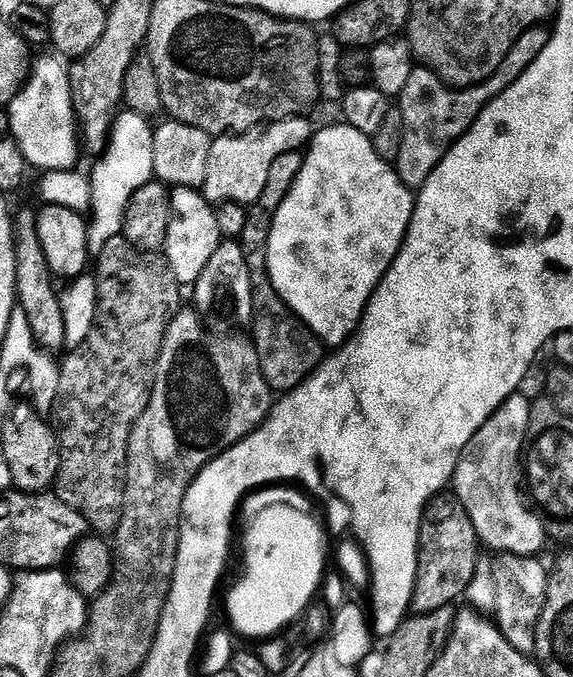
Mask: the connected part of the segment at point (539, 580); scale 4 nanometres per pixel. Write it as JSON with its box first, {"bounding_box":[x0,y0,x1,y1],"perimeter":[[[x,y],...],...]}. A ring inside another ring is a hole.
{"bounding_box":[492,554,549,654],"perimeter":[[[496,554],[492,560],[492,588],[496,591],[495,623],[510,646],[519,652],[532,654],[536,651],[536,627],[546,602],[549,569],[543,568],[534,556],[506,556]]]}

